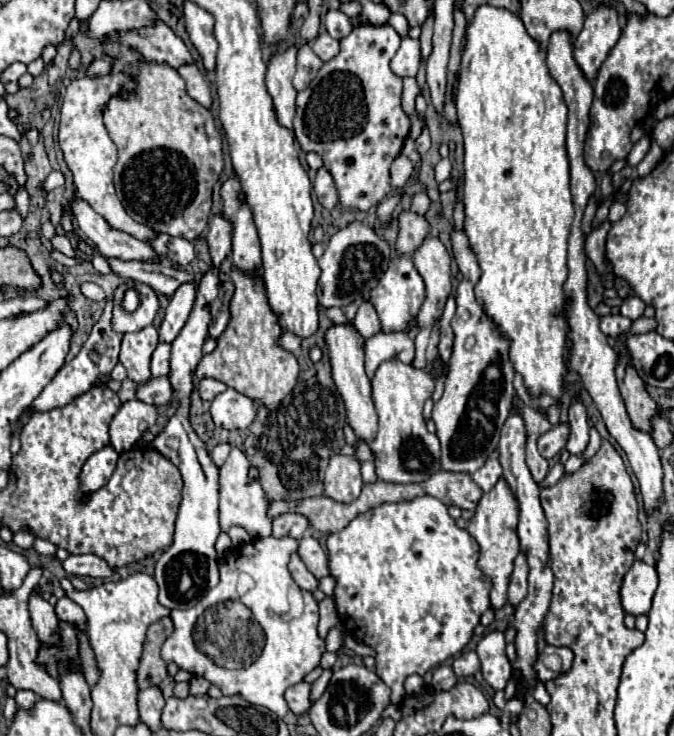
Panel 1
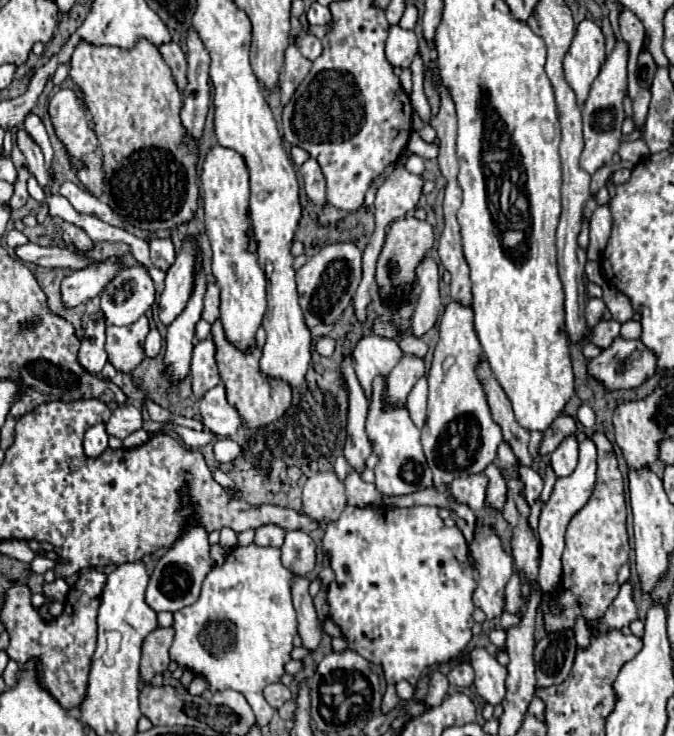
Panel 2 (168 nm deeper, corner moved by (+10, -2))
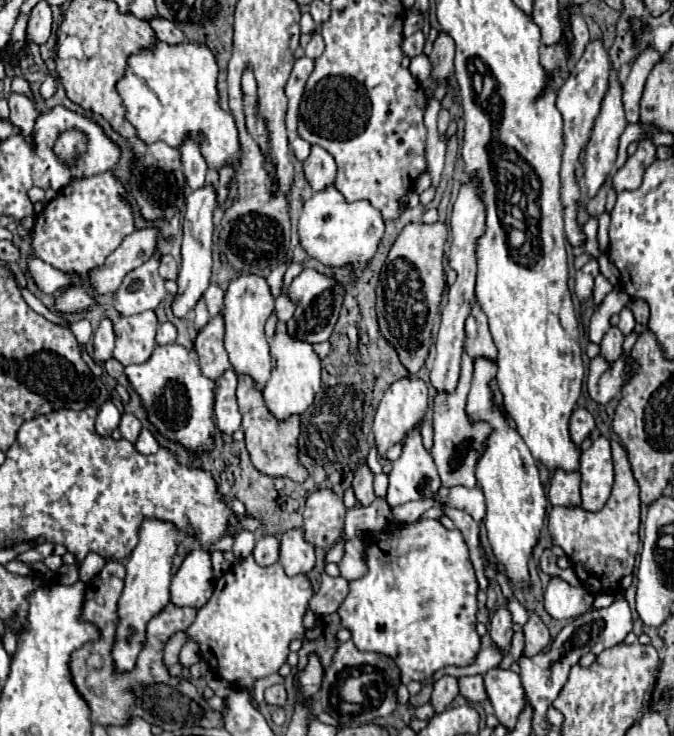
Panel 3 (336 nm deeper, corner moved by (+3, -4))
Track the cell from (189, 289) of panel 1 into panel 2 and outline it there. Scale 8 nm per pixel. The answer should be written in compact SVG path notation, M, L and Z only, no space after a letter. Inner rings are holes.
M183 241L183 249L181 253L177 253L175 263L169 267L165 289L159 297L159 319L163 325L171 325L171 321L185 309L193 289L193 273L195 273L195 243Z

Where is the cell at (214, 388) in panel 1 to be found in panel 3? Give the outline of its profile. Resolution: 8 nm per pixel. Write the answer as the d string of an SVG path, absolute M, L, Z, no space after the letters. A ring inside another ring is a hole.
M222 313L210 317L210 321L204 325L204 329L198 331L194 339L194 349L200 359L200 369L210 379L218 379L226 369L230 369L228 353L224 349L222 339L224 339Z

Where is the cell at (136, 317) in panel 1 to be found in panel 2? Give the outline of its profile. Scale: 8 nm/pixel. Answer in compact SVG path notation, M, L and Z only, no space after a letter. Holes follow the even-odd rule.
M145 267L123 269L101 293L101 311L109 325L131 325L155 303L155 287Z

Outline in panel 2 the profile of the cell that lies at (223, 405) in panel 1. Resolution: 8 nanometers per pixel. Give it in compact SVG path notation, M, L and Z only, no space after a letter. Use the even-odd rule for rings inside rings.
M223 383L201 397L201 417L203 425L219 437L235 435L243 423L239 411L225 399Z

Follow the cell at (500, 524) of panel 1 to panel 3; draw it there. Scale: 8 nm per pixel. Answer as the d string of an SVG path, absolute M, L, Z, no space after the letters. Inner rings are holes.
M506 607L494 611L488 623L488 633L492 637L494 647L498 647L502 655L506 655L510 651L510 641L512 641L512 617Z

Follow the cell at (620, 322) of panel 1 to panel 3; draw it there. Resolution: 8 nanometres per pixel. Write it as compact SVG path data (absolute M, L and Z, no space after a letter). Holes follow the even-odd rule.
M610 327L600 343L600 355L610 363L620 359L622 357L622 343L624 343L622 331L618 327Z

